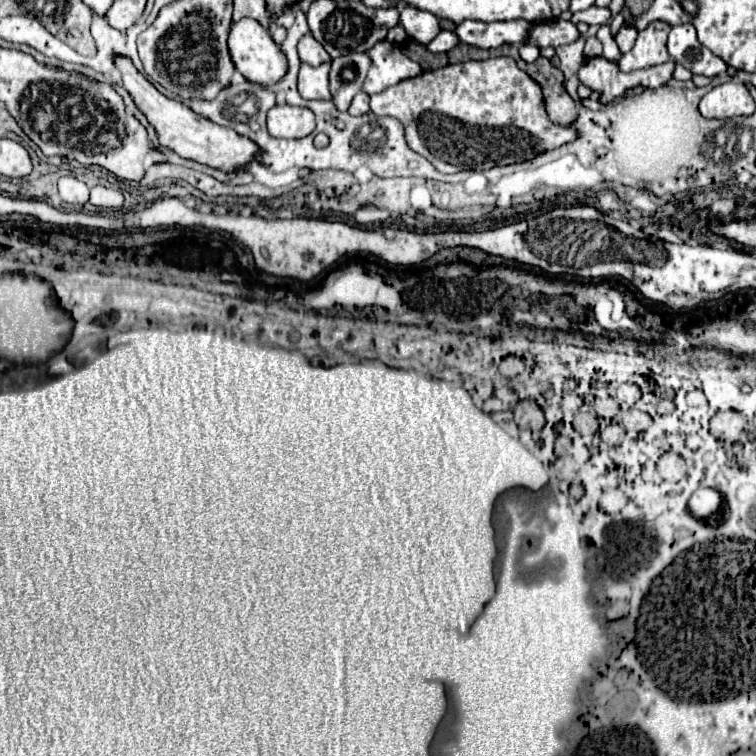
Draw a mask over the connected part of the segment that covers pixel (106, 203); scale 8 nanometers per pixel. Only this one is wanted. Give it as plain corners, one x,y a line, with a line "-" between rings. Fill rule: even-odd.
94,186
90,192
90,204
96,208
122,208
124,196
120,190
106,188
106,186

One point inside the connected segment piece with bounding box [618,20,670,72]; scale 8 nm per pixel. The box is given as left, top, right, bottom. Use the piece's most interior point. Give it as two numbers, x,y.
650,49

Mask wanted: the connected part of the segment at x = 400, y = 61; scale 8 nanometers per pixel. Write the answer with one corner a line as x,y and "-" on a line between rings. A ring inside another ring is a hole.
386,40
374,44
368,50
368,56
372,60
372,68
368,70
368,76
364,80
364,92
370,96
386,90
388,86
398,84
400,80
408,80
422,74
420,64
408,58
400,50
400,46
390,44

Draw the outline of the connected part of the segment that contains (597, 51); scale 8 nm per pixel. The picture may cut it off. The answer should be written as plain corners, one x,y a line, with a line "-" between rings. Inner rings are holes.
588,38
586,46
584,46
584,56
586,58
594,58
594,56
602,56
602,44
598,38

